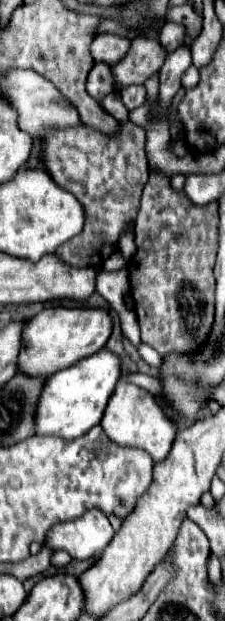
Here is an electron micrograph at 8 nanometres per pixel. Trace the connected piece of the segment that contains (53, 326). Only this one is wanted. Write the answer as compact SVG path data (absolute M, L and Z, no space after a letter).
M53 307L37 313L33 319L25 321L21 333L21 351L17 357L17 371L29 377L53 375L77 359L89 357L105 347L113 321L105 309L67 309Z

